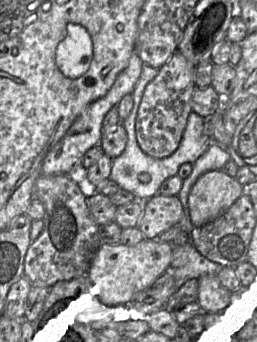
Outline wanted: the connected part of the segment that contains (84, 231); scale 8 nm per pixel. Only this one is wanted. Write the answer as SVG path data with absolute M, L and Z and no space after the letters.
M41 174L33 187L33 199L44 205L44 229L27 251L25 277L33 288L51 288L59 282L89 282L94 258L102 246L102 227L91 216L88 198L68 175Z

